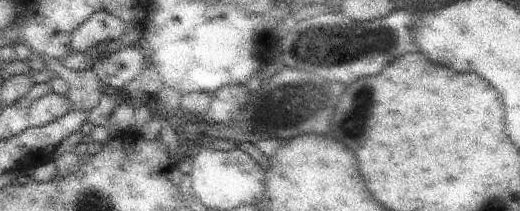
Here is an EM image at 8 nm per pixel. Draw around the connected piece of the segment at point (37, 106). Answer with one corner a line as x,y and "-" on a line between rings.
51,91
43,98
38,98
30,106
29,126
42,127
59,120
72,110
72,102
66,95
63,96

